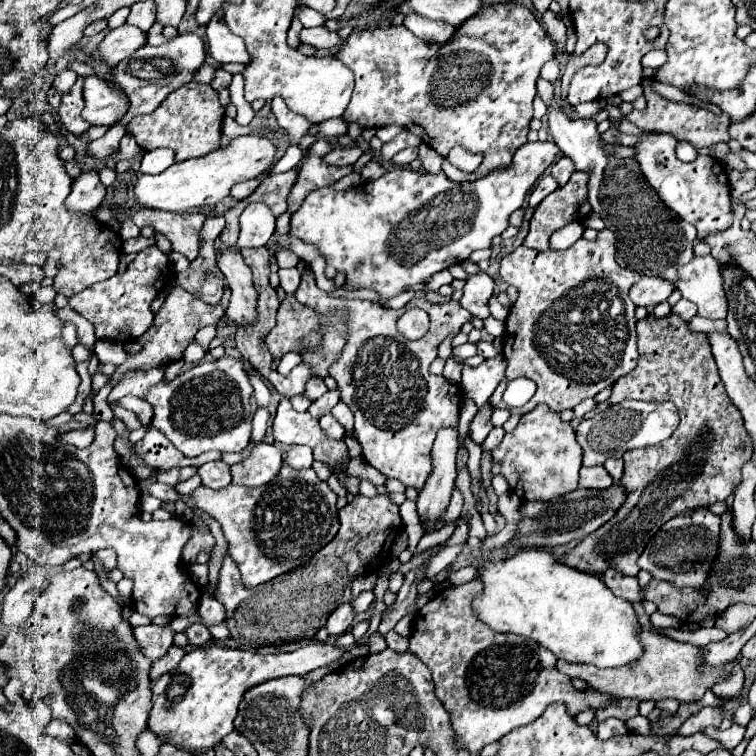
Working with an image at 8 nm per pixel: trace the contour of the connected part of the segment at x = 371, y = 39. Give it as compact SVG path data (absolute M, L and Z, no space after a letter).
M519 3L487 5L487 15L479 15L479 19L471 19L467 27L459 27L451 43L445 45L427 43L411 35L411 31L407 31L403 25L355 31L347 37L347 41L341 41L337 33L329 31L327 27L315 27L303 29L299 33L299 41L313 45L315 49L335 45L341 47L337 59L343 59L343 63L355 71L355 91L343 115L347 123L359 123L361 127L383 127L391 123L401 125L433 147L443 159L455 145L463 145L469 151L483 151L483 163L471 173L455 169L447 161L443 163L445 175L455 182L481 179L491 169L509 163L515 151L527 143L529 123L533 119L533 99L537 91L535 81L543 63L555 57L551 37L543 31L533 13Z

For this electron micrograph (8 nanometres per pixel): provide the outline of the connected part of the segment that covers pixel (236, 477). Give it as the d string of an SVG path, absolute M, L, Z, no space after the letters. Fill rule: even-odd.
M255 441L255 447L247 459L231 465L231 477L235 485L259 487L269 483L281 469L281 451L273 443Z

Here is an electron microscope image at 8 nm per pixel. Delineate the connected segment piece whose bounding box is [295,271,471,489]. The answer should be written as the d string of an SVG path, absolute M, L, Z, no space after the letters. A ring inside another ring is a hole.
M313 271L301 275L295 297L299 303L319 313L349 311L347 345L341 359L331 367L331 375L339 383L341 401L355 413L355 435L363 447L363 457L385 477L395 477L407 487L421 489L427 475L431 475L431 447L437 431L459 421L459 387L451 385L445 377L431 375L429 365L437 357L439 343L447 335L457 335L471 315L459 301L431 303L423 291L417 291L417 295L397 311L385 309L373 301L339 299L315 285ZM413 307L425 309L431 321L421 341L409 341L397 331L397 319Z

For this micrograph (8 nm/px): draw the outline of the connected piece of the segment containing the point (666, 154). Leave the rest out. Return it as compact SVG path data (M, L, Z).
M667 133L659 135L647 135L639 137L641 141L635 145L637 155L635 161L639 161L639 167L651 187L655 187L657 195L675 211L683 221L695 225L699 239L707 237L715 231L725 231L733 223L733 211L731 211L731 195L729 195L729 179L725 167L719 169L719 161L709 155L699 155L691 163L683 163L675 157L675 137Z

